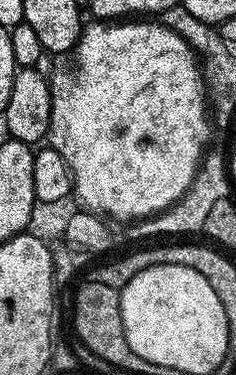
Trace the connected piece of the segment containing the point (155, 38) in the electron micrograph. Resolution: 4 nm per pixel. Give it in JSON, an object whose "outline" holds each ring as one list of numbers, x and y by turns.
{"outline":[[95,20,92,23,82,27,79,43,49,74,49,138,55,144,95,142,95,166,74,167,74,197,79,197,88,211,130,224,170,211,191,188,208,145,207,133,213,130,209,121,209,91,195,51,168,26,155,20]]}

